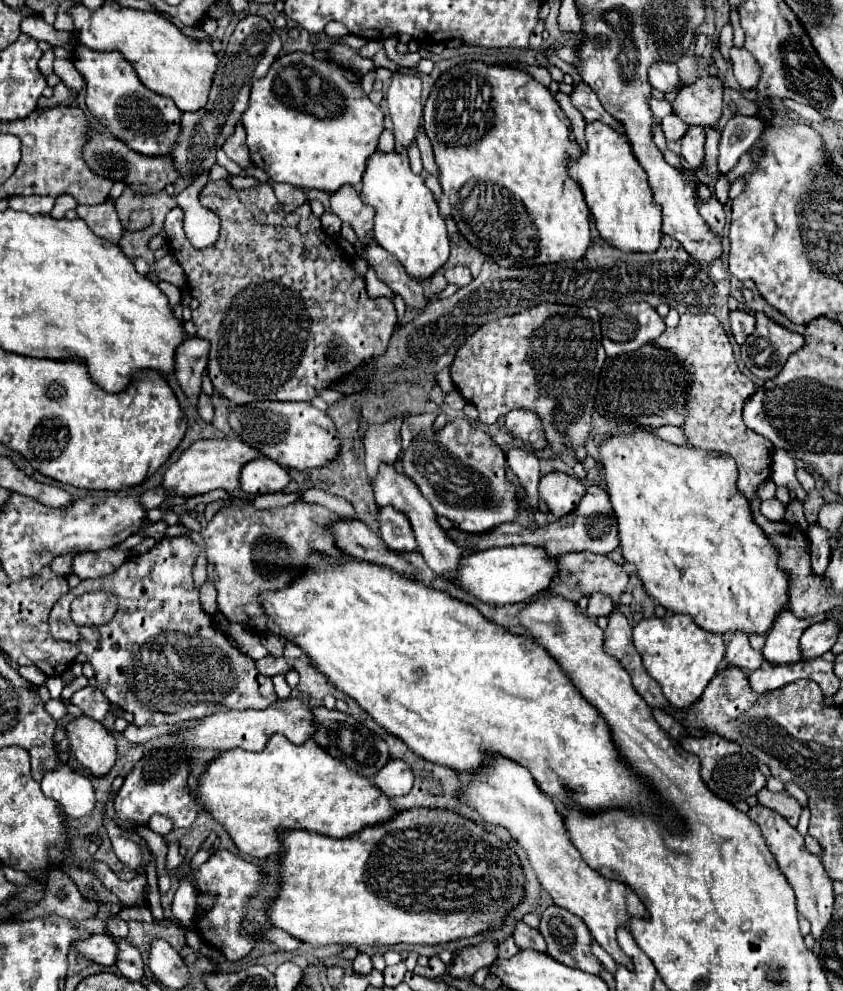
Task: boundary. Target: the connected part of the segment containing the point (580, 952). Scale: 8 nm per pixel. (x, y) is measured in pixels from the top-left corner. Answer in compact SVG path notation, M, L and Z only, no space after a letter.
M551 904L541 914L539 932L547 942L547 954L551 958L565 966L599 974L601 964L589 950L591 932L587 932L587 924L583 924L579 916L571 916L567 908Z

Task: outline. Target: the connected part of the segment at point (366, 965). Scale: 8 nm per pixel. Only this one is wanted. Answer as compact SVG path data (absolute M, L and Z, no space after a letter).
M359 952L357 954L357 958L353 960L353 972L363 972L363 974L369 974L373 970L373 966L371 966L371 958L367 956L367 954L363 954L363 952Z

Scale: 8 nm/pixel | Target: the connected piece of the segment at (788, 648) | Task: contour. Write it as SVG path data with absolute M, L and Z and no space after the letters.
M781 610L777 614L771 630L767 632L767 640L763 646L765 660L775 662L775 664L799 662L801 660L799 638L801 638L803 630L811 624L823 622L825 618L827 618L827 612L799 620L789 610Z

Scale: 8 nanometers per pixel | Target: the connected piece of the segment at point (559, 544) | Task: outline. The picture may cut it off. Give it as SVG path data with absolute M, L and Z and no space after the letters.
M593 484L587 488L587 494L583 496L583 500L579 502L579 508L575 508L575 512L569 512L567 516L561 516L559 520L555 520L553 524L545 526L545 528L537 528L535 532L527 530L521 524L499 524L489 532L483 534L465 534L459 528L451 528L447 530L447 536L451 536L451 540L455 540L455 544L459 544L459 548L463 550L487 550L493 546L537 546L543 548L549 556L557 556L563 552L595 552L595 554L609 554L619 546L619 536L617 536L617 522L613 516L613 510L609 506L609 498L607 492L603 488L599 488L599 484Z

